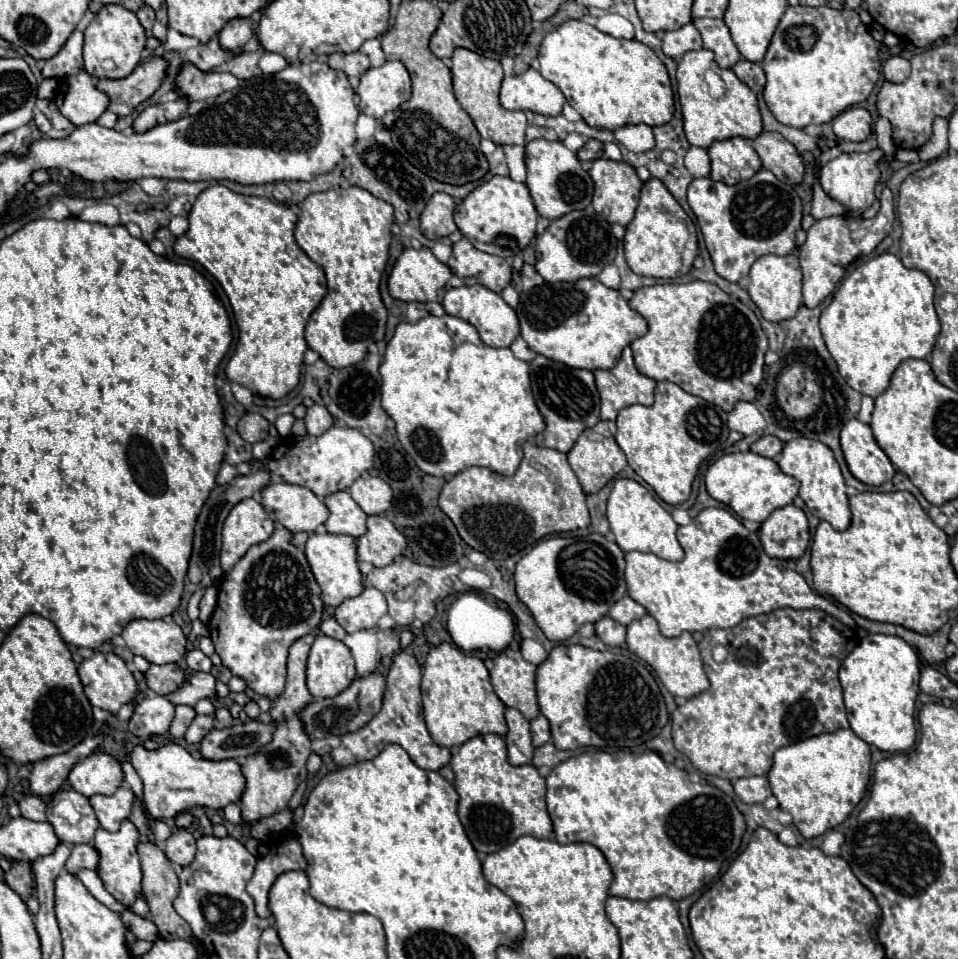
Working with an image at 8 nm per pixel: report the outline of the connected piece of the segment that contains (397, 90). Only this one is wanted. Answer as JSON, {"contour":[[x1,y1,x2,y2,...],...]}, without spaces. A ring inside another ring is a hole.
{"contour":[[386,61,382,67,372,67,360,77,360,85,356,89,360,95,360,111,370,117,384,117,388,111,398,109,406,99,410,99,410,75,400,61]]}

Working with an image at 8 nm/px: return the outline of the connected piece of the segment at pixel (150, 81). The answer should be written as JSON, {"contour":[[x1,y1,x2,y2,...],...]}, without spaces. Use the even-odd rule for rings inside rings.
{"contour":[[160,55,140,63,124,79,100,79,98,89,110,97,110,111,118,117,130,115,142,101,152,97,166,77,168,61]]}

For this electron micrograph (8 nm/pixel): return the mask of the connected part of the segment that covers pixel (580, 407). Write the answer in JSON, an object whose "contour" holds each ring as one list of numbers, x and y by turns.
{"contour":[[536,355,536,359,530,363,530,381,536,405,546,423,546,429,542,431,542,447,568,453,574,441,580,437,580,433,598,423,600,397,594,385,592,371,570,369,562,363]]}

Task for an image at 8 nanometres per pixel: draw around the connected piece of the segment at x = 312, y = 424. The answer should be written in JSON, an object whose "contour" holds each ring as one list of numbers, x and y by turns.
{"contour":[[316,403,306,409,306,415,302,421,310,435,322,435,322,431,328,431,334,425,334,417,326,411,326,407]]}

